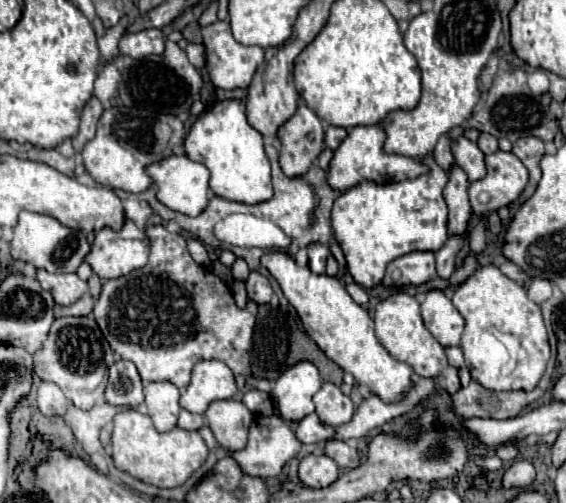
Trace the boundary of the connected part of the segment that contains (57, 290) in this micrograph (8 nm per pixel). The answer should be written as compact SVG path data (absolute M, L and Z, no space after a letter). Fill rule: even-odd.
M38 270L36 278L40 286L48 290L54 296L54 302L60 306L70 306L88 292L88 284L76 274L50 274L46 270Z

